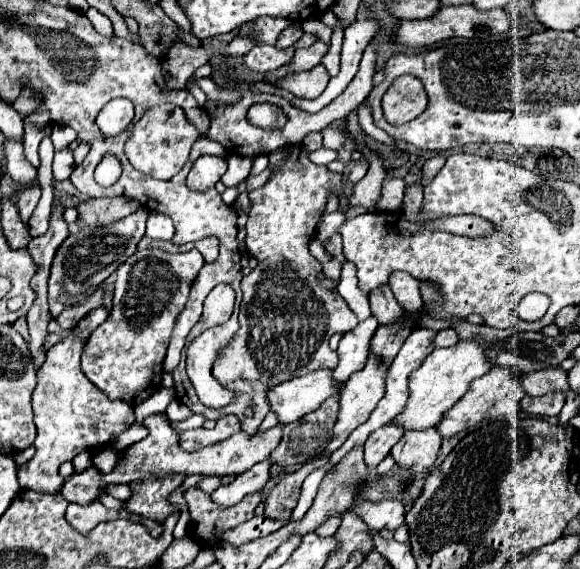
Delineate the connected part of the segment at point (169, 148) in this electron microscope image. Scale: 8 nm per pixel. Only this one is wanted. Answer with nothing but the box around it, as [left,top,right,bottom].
[125,104,201,180]

